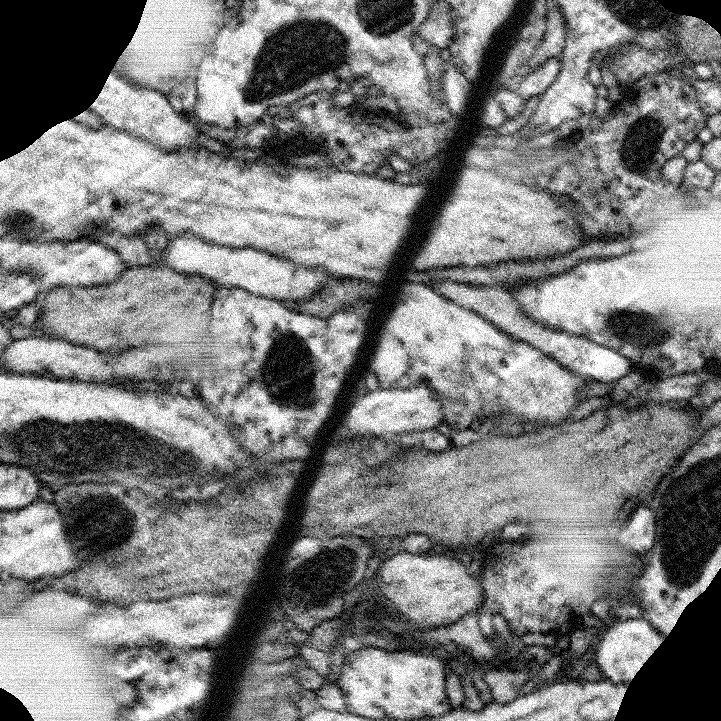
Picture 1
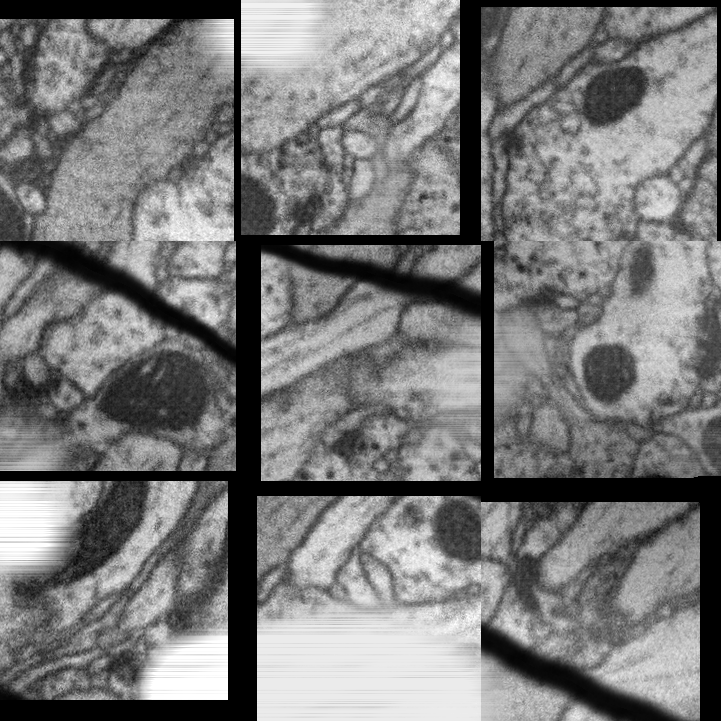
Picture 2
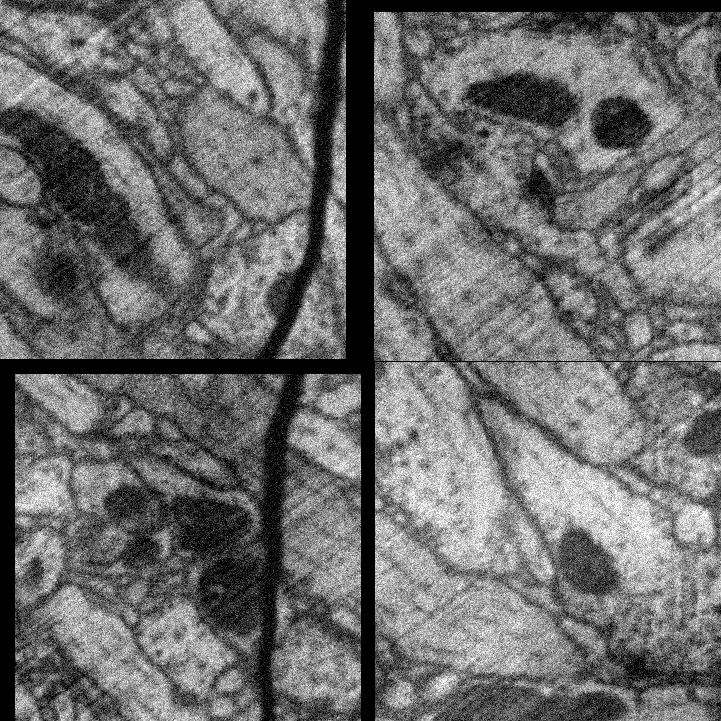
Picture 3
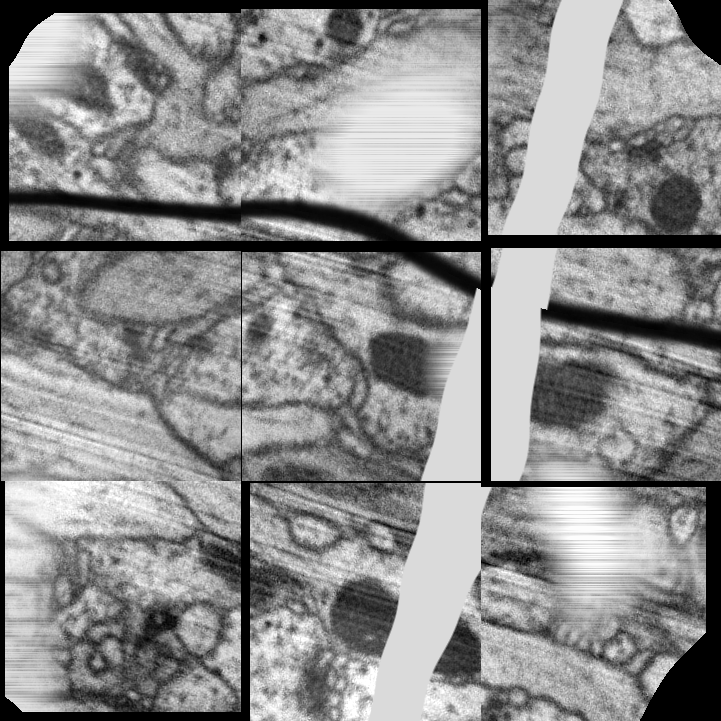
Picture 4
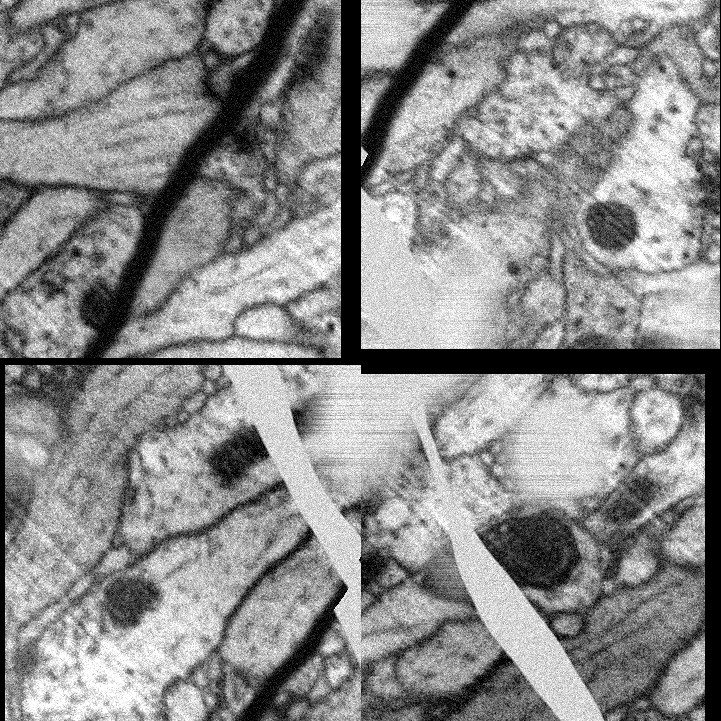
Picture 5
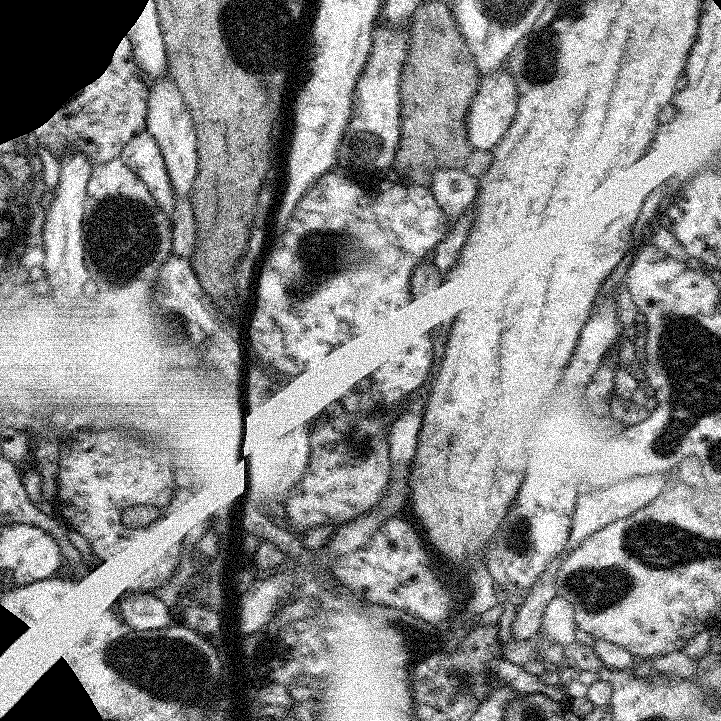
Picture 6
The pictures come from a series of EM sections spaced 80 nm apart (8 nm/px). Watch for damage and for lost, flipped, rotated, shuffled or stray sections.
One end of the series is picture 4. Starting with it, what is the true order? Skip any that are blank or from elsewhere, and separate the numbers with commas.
4, 5, 2, 3, 1, 6

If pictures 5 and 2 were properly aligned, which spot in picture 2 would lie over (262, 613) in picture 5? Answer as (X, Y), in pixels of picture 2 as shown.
(245, 90)

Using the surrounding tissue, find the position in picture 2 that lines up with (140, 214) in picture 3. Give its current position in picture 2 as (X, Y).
(17, 633)

